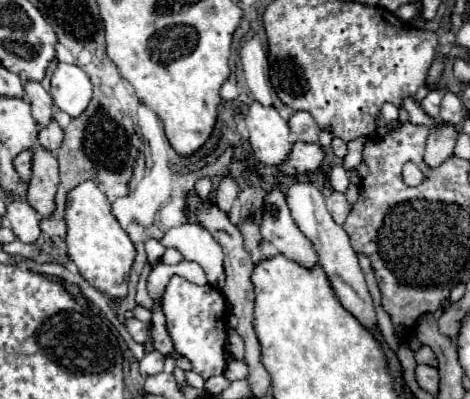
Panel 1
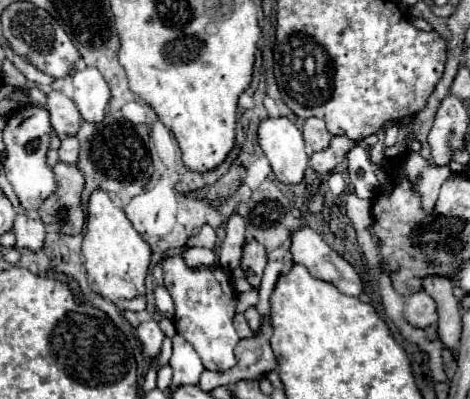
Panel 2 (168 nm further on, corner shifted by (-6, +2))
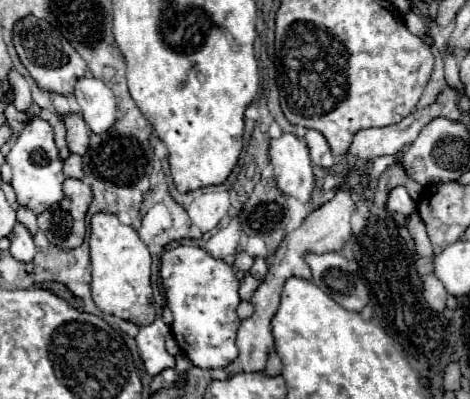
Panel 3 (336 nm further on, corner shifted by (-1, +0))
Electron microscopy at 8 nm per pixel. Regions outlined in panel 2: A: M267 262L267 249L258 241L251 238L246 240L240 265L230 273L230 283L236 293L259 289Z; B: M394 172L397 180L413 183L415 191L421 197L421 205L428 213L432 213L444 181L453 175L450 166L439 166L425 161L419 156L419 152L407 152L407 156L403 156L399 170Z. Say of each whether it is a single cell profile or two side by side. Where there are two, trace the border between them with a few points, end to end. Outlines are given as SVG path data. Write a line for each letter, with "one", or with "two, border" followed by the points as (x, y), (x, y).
A: two, border (239, 265), (245, 274), (246, 280), (253, 287)
B: one

